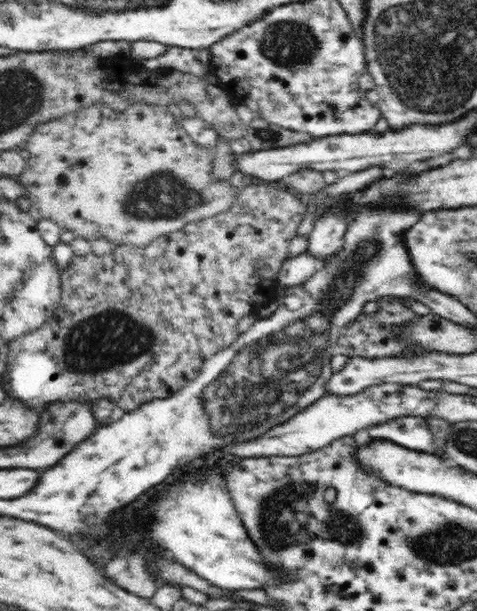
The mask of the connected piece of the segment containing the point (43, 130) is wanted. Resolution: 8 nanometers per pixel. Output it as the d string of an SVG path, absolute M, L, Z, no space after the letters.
M144 102L135 103L119 113L104 104L93 105L64 116L59 120L43 122L31 131L29 139L25 141L25 148L29 152L29 159L27 159L26 166L22 169L18 179L27 188L27 195L31 205L38 209L43 219L51 219L60 226L61 230L73 231L75 237L85 238L90 242L97 238L107 238L109 242L115 242L117 246L129 244L135 247L145 247L161 234L181 231L189 223L195 223L195 221L201 221L204 218L228 210L238 191L242 188L231 186L228 180L221 182L211 180L209 173L212 170L213 160L209 157L207 148L197 145L193 141L193 138L181 126L180 120L173 117L167 107L145 104Z

